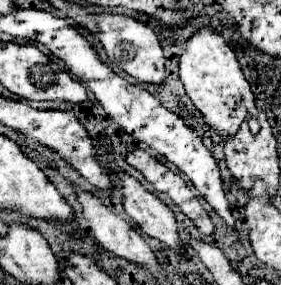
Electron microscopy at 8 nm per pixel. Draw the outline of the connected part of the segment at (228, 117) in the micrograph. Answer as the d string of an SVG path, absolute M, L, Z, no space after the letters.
M205 27L185 43L185 53L179 59L179 73L191 103L201 111L207 125L211 125L217 135L223 139L233 137L243 121L247 121L249 129L255 133L261 129L251 85L247 83L233 49L217 31Z

